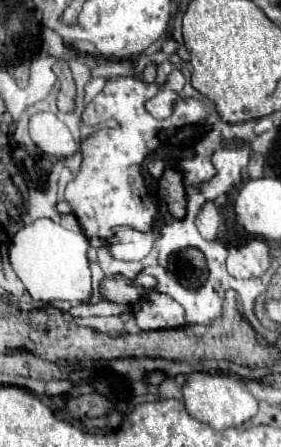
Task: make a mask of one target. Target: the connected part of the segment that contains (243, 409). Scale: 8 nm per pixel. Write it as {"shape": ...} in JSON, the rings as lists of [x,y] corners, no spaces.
{"shape":[[[202,372],[188,374],[182,392],[184,392],[184,402],[186,402],[188,412],[196,420],[210,424],[214,430],[226,430],[232,426],[242,426],[244,422],[254,418],[258,412],[258,400],[248,392],[244,382],[232,380],[230,376],[224,376],[224,374],[214,374],[214,376],[202,374]]]}

